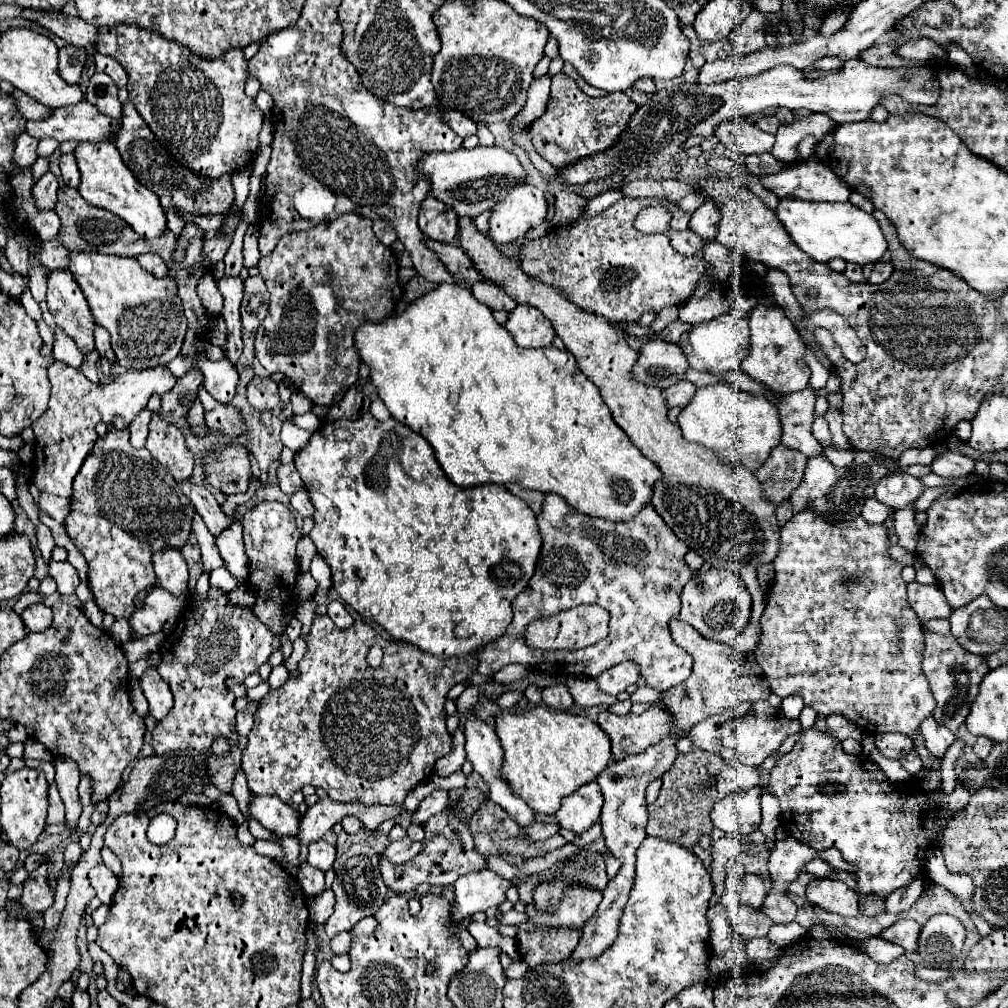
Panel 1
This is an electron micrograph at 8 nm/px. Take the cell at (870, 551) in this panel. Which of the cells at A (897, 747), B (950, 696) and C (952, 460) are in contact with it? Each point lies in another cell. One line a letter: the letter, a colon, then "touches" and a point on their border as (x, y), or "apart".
A: touches (895, 731)
B: touches (925, 675)
C: apart

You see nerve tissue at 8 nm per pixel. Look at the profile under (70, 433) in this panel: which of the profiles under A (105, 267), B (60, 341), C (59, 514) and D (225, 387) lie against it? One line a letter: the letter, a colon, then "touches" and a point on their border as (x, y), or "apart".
A: touches (146, 368)
B: touches (67, 364)
C: touches (55, 494)
D: touches (170, 372)

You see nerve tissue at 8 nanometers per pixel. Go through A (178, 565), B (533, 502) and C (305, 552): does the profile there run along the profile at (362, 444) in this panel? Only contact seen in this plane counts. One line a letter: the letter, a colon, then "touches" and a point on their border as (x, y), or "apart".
A: apart
B: touches (521, 499)
C: touches (313, 543)

